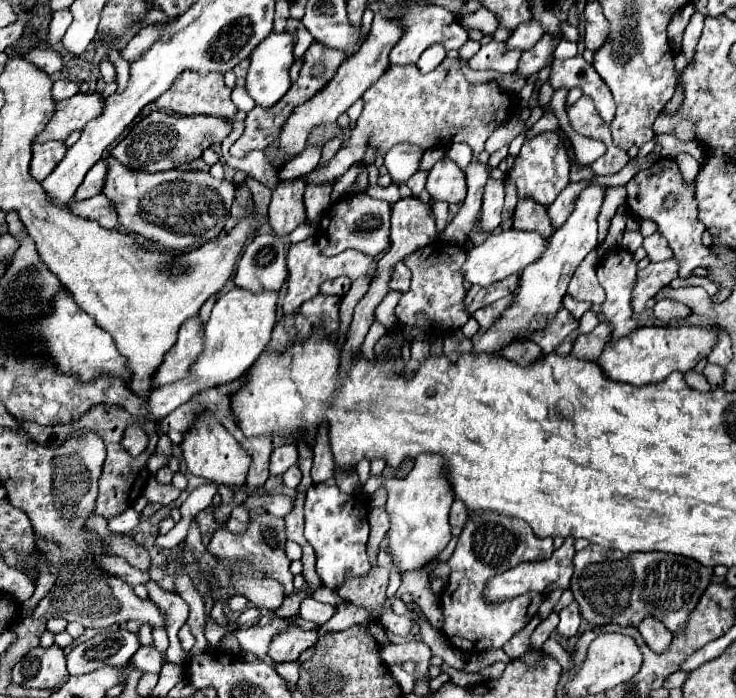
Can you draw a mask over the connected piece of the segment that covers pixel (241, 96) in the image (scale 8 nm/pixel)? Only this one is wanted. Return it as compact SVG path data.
M235 87L235 89L231 91L231 99L233 99L235 107L241 109L241 111L245 111L245 113L249 113L249 111L255 107L255 101L251 99L251 95L247 93L245 87Z

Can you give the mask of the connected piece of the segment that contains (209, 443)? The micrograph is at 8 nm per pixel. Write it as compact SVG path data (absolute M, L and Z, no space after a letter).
M203 415L201 421L195 423L185 433L183 443L181 443L181 451L183 451L189 473L197 475L197 477L203 477L209 483L227 485L227 487L241 487L245 483L245 479L247 479L247 471L249 471L249 465L251 465L251 455L213 417Z

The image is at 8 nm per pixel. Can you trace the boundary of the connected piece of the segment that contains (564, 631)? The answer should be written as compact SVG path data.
M573 601L569 607L565 607L561 613L559 613L561 621L557 625L557 631L559 635L563 637L573 637L581 625L581 613L579 613L579 605L577 601Z

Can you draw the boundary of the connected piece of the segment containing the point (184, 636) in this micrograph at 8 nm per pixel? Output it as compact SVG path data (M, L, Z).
M183 625L181 629L179 629L179 641L181 641L181 647L183 647L183 651L191 651L191 647L195 645L195 637L193 637L193 633L189 631L189 627L187 625Z

